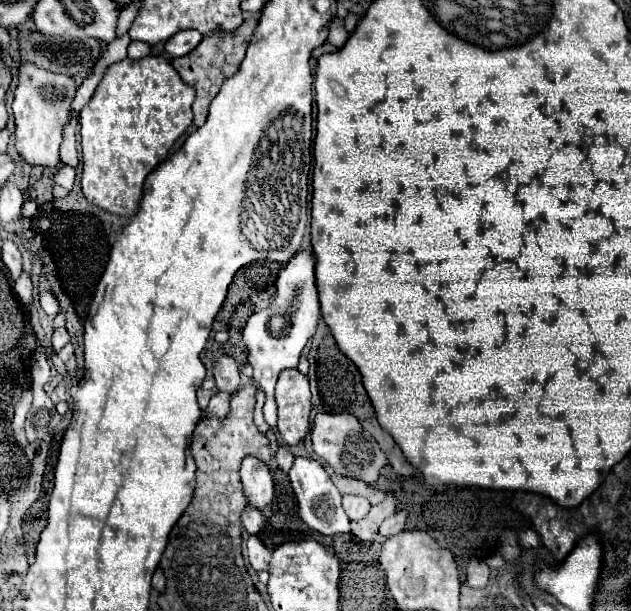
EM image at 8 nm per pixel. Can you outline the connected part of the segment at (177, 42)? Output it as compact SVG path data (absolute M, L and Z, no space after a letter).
M184 30L184 32L176 32L176 36L172 36L166 42L166 52L170 58L178 58L184 56L188 52L192 52L198 44L200 44L202 36L196 30Z

